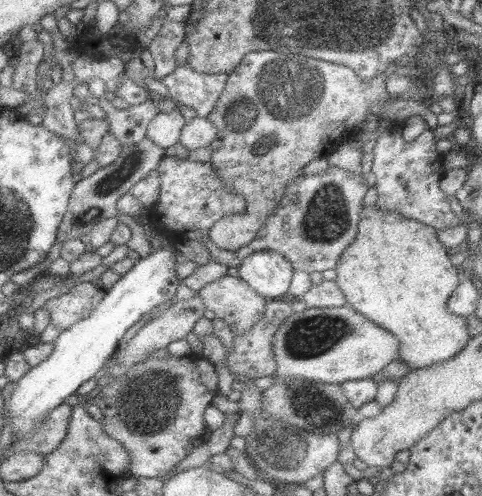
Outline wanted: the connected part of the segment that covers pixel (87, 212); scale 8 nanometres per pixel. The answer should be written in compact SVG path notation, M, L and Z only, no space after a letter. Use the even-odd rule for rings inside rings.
M149 137L139 144L132 144L131 146L124 145L122 153L113 164L106 166L103 170L99 168L99 170L92 175L83 177L78 181L70 198L70 207L68 208L67 214L65 218L63 218L63 222L59 228L59 242L65 244L69 240L80 239L81 236L90 235L99 222L113 216L125 215L120 214L120 210L118 209L119 199L124 194L131 192L132 188L142 178L149 176L149 173L152 170L159 168L161 161L167 156L166 150L167 148L155 144Z

